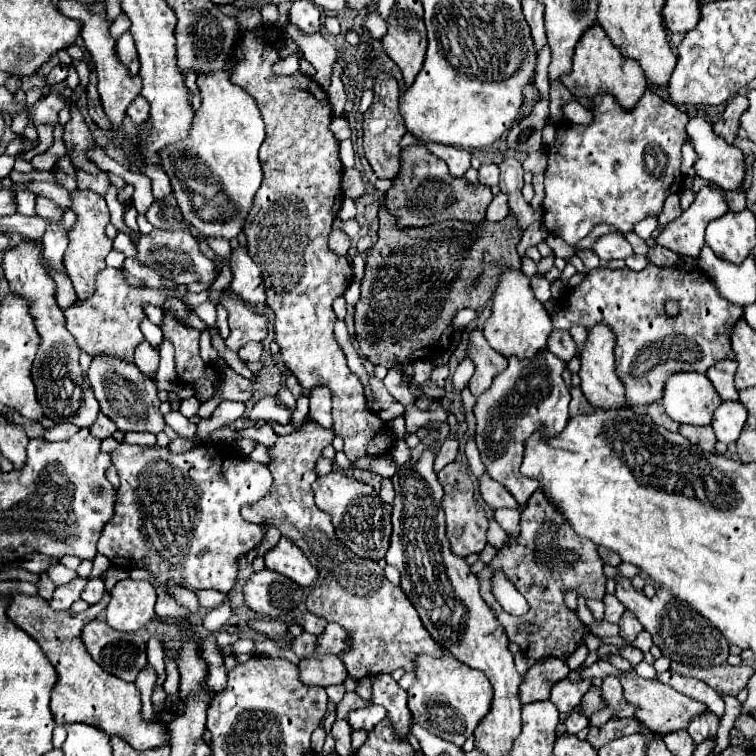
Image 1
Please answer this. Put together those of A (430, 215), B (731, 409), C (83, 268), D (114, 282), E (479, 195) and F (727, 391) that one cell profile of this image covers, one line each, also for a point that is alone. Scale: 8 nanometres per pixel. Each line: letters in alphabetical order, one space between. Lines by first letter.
A E
B
C
D
F

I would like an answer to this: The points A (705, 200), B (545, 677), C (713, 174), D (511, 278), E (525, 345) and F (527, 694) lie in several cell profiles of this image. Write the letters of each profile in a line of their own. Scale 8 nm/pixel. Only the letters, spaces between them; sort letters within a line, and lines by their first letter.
A
B F
C
D E

